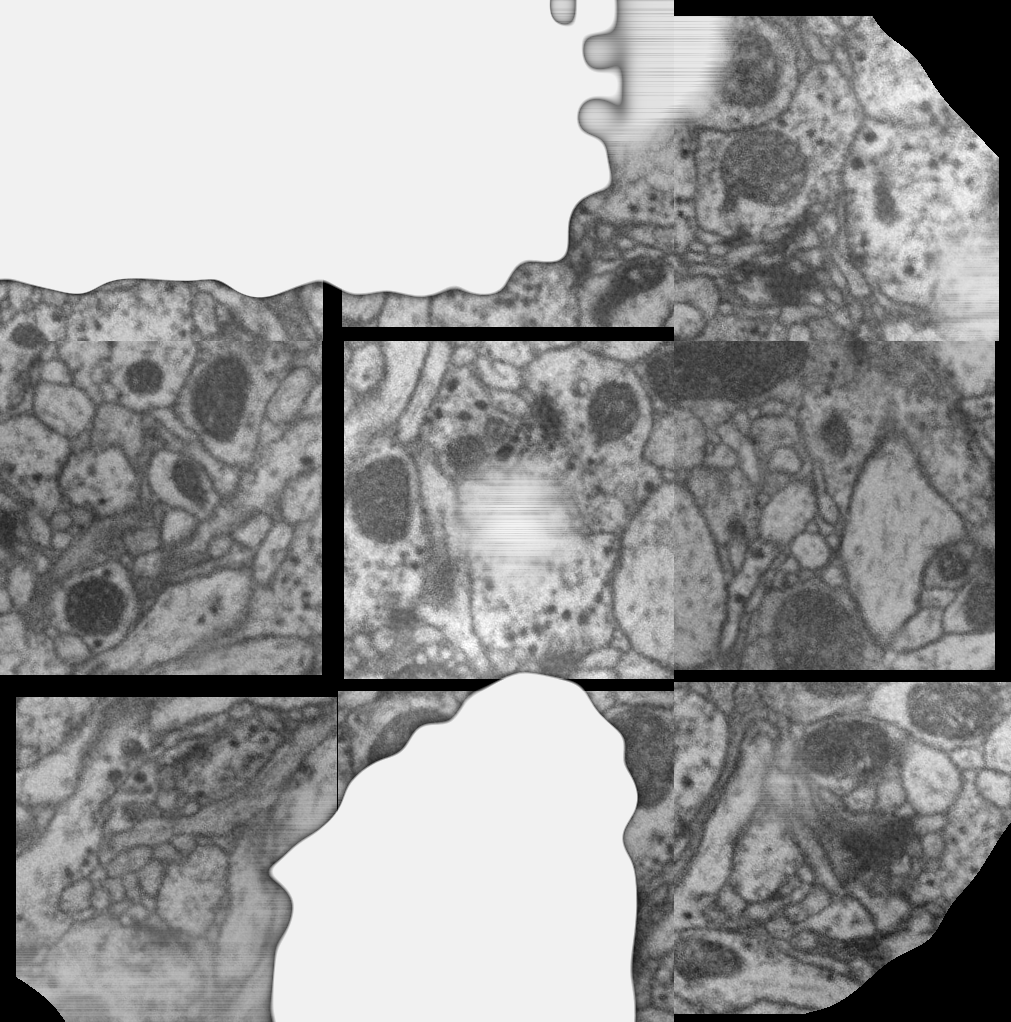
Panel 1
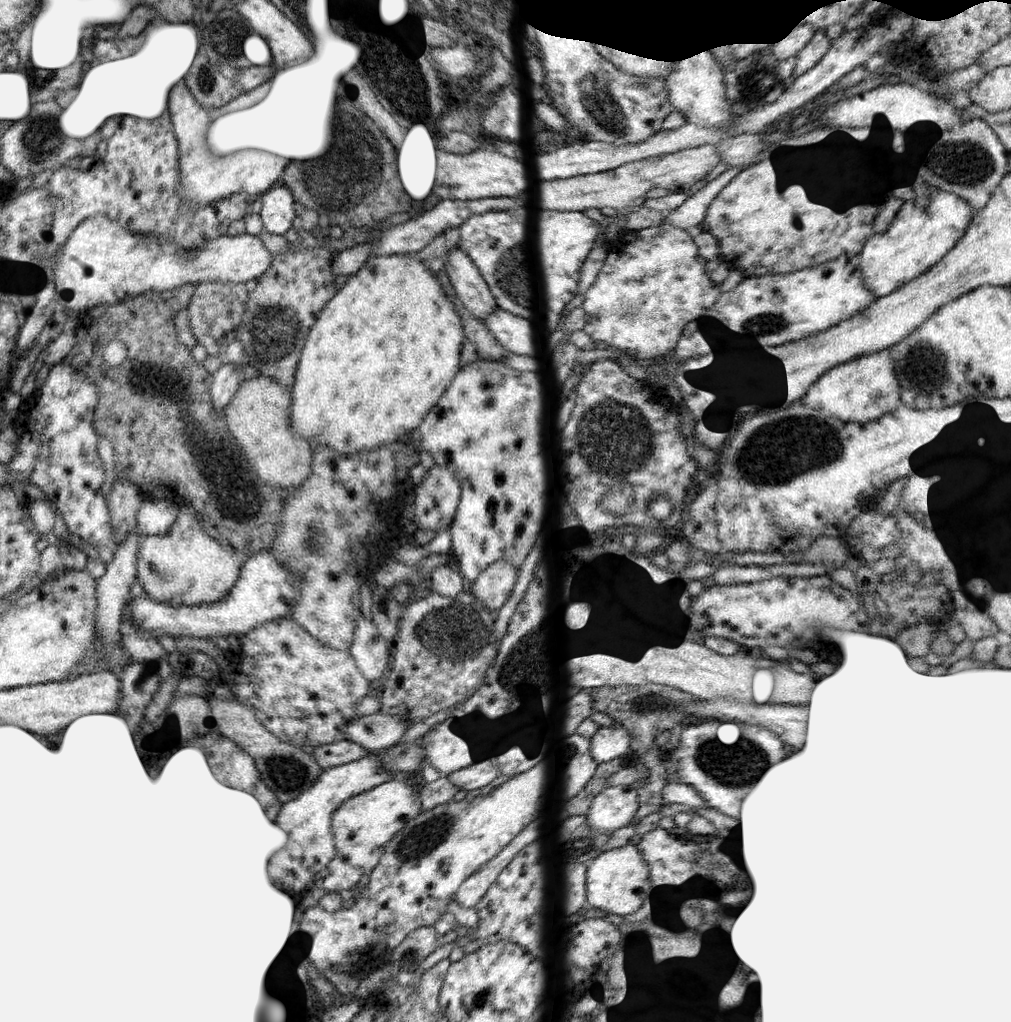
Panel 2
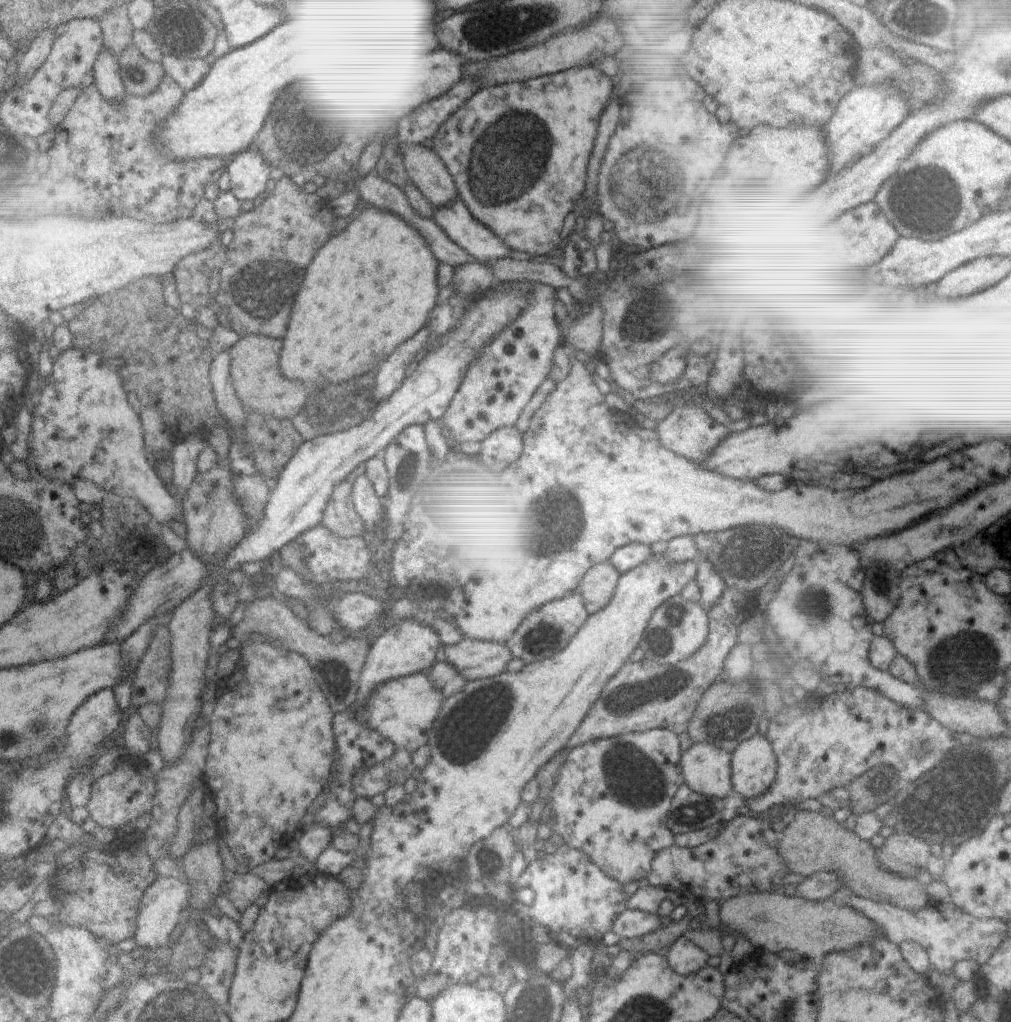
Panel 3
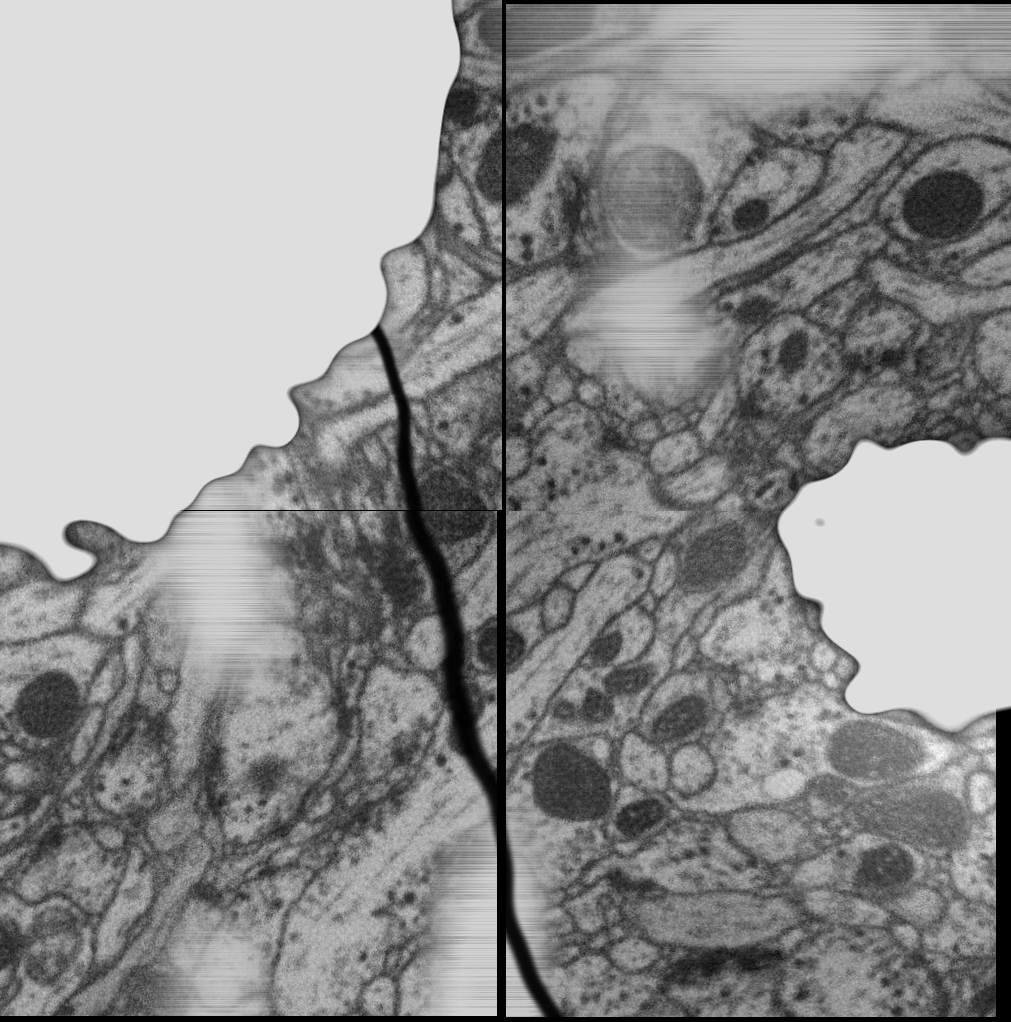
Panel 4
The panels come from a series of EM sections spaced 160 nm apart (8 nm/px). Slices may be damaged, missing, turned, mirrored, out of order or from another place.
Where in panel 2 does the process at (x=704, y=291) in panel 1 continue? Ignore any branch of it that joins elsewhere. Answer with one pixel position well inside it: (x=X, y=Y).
(x=124, y=497)

